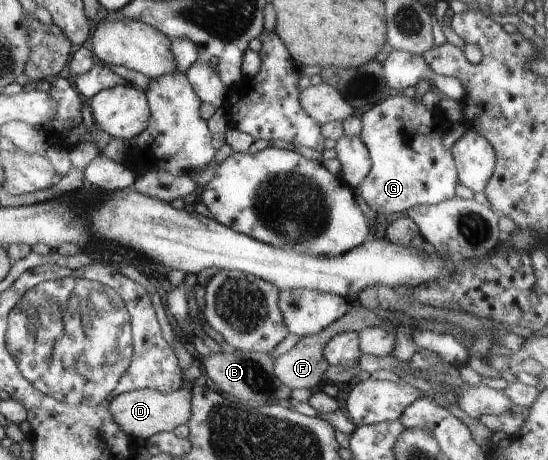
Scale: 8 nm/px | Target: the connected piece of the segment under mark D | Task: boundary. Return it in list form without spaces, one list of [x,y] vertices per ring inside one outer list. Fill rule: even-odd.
[[[180,388],[175,392],[162,392],[150,389],[139,389],[116,396],[108,406],[114,422],[128,432],[134,439],[148,440],[163,431],[174,431],[178,426],[188,423],[192,416],[190,392]]]

